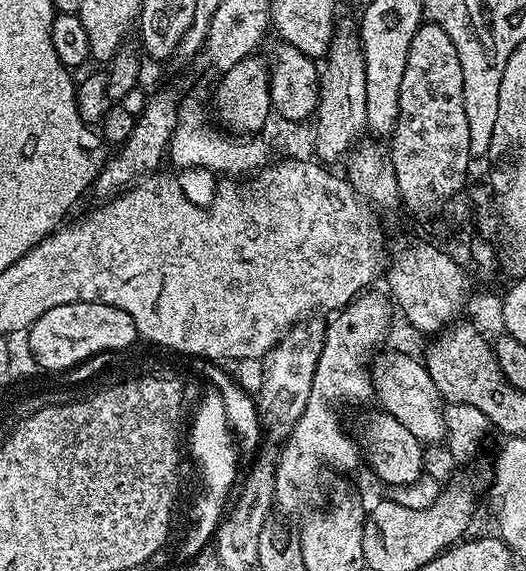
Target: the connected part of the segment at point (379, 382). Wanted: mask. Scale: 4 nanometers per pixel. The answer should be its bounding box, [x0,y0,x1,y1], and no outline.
[371,351,445,446]

